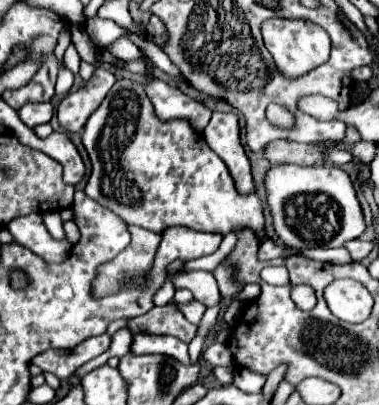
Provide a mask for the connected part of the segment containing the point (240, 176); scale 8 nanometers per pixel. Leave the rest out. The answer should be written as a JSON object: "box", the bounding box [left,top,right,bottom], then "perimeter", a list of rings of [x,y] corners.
{"box":[203,112,255,194],"perimeter":[[[213,112],[207,128],[203,130],[205,142],[227,164],[239,194],[255,194],[249,158],[239,140],[239,118],[233,112]]]}

